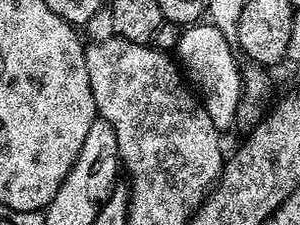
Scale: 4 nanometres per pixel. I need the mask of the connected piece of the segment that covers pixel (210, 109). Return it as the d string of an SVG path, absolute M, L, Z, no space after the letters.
M202 21L187 26L175 45L177 60L187 82L197 91L208 117L219 131L226 131L234 121L236 109L242 101L242 73L234 61L233 46L216 26Z

